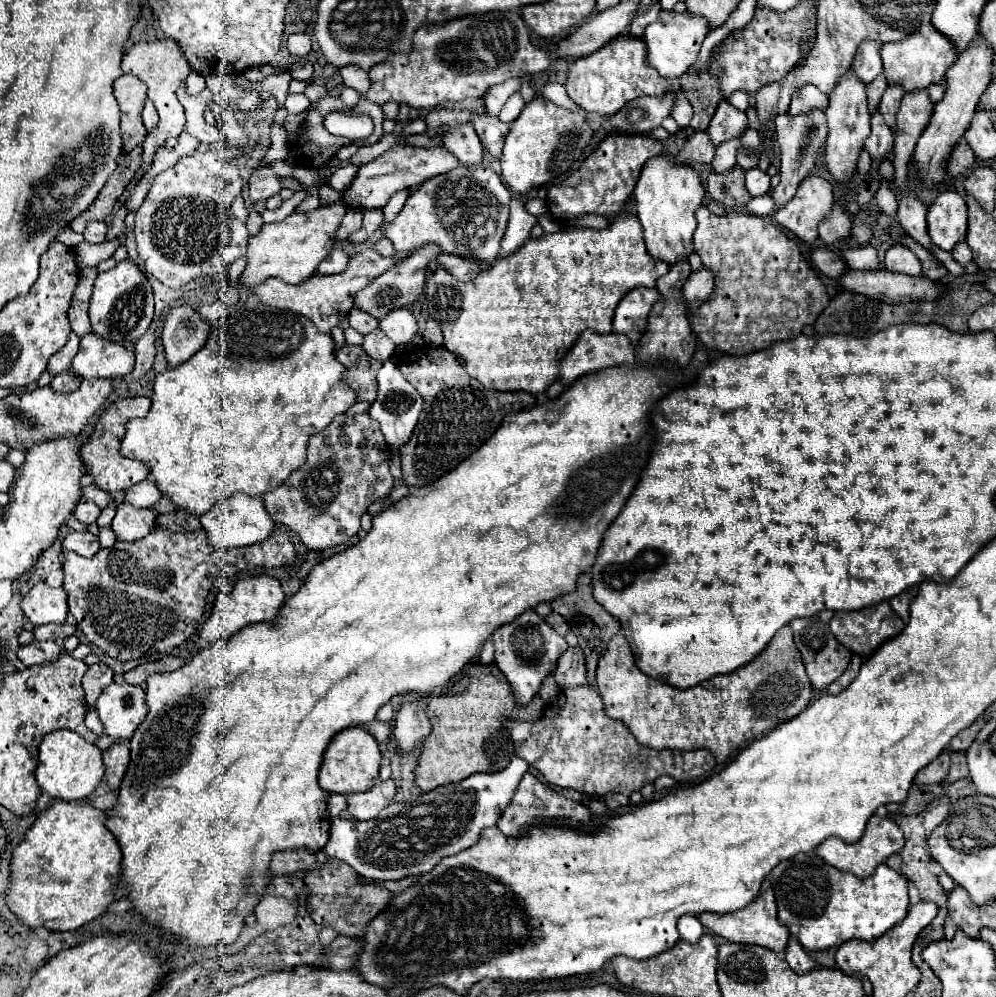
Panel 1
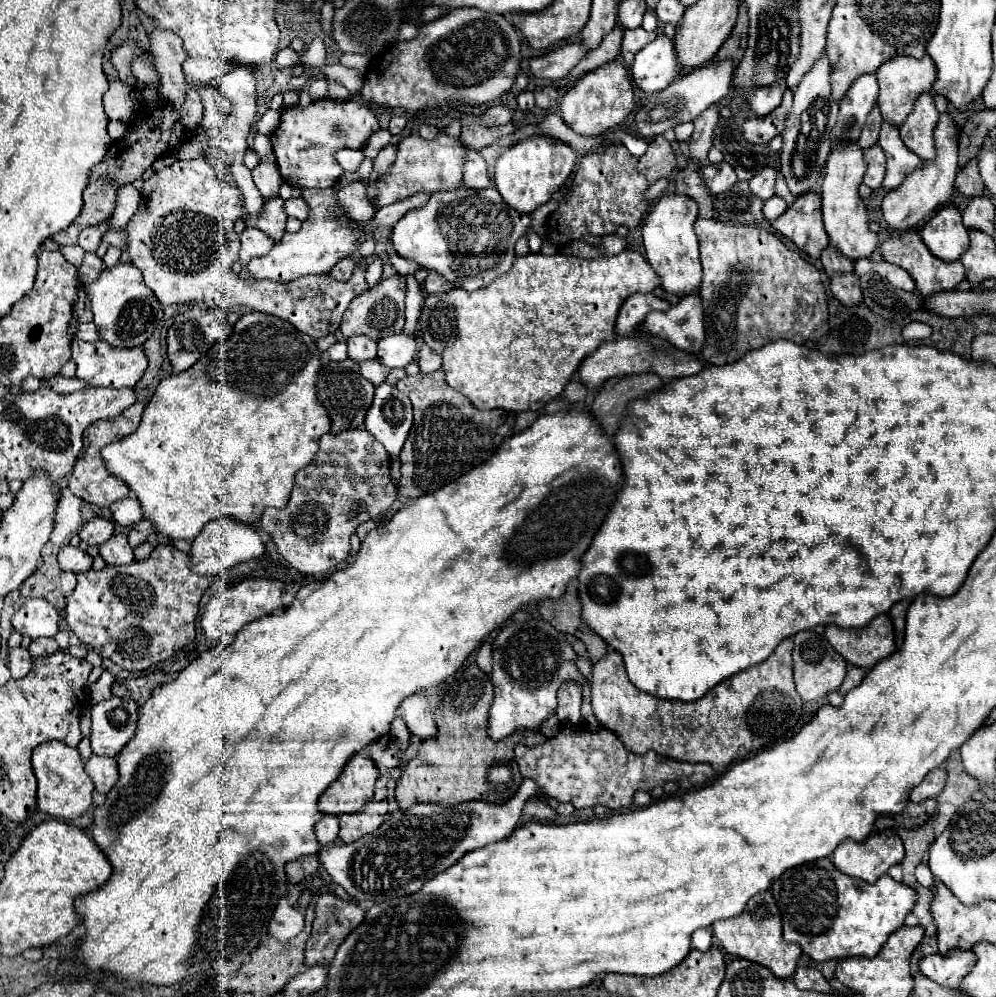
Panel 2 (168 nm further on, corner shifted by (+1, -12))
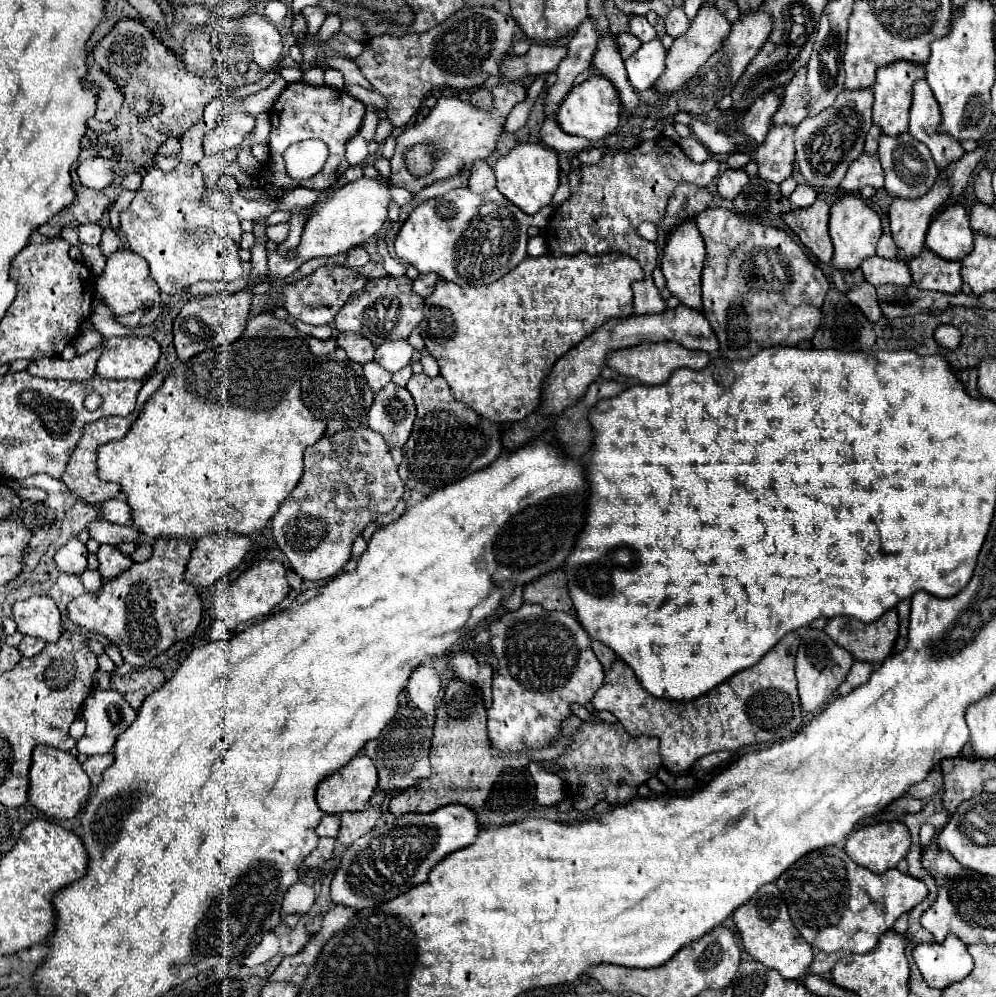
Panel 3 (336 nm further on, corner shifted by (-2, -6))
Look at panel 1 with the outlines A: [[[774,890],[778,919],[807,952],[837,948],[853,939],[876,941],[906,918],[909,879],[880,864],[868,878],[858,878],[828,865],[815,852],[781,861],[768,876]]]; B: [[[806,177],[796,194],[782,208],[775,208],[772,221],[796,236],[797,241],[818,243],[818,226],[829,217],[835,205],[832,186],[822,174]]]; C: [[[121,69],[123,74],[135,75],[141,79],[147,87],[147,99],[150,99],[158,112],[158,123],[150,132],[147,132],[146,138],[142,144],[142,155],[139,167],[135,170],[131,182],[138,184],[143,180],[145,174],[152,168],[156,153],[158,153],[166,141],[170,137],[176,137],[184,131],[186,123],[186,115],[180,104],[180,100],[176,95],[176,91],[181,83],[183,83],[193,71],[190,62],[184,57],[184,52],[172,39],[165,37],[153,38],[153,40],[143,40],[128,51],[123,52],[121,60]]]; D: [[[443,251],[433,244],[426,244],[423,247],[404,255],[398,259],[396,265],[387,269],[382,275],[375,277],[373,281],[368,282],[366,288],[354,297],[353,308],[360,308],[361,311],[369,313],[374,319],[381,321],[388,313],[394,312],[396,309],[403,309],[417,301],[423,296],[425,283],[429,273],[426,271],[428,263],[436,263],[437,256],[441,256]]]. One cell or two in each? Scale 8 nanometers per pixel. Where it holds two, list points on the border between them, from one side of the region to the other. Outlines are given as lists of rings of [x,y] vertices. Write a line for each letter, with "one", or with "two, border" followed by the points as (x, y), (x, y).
A: one
B: one
C: one
D: one

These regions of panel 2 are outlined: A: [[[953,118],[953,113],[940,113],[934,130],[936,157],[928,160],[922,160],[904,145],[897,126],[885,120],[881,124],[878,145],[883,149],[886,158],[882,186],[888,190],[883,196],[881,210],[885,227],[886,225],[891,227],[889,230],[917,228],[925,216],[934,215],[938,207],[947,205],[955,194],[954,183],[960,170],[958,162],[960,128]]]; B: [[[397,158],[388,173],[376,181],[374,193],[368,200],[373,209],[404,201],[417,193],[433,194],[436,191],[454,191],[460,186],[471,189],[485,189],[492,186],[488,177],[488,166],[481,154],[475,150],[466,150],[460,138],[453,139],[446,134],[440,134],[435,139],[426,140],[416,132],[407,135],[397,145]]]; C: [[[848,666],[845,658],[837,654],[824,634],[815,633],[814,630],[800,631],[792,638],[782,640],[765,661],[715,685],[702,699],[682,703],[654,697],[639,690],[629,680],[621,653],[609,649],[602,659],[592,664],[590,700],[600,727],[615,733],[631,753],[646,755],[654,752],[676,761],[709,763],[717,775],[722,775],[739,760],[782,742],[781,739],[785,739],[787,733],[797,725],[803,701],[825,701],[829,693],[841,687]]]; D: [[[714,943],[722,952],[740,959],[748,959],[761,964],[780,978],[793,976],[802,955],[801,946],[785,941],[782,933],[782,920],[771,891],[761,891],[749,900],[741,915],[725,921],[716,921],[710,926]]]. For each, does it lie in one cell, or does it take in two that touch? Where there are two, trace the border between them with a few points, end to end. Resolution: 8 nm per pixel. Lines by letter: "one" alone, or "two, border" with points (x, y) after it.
A: two, border (922, 160), (897, 186), (888, 190)
B: two, border (466, 150), (461, 168), (461, 182), (463, 184)
C: two, border (792, 638), (791, 660), (793, 679), (795, 688), (802, 701)
D: one

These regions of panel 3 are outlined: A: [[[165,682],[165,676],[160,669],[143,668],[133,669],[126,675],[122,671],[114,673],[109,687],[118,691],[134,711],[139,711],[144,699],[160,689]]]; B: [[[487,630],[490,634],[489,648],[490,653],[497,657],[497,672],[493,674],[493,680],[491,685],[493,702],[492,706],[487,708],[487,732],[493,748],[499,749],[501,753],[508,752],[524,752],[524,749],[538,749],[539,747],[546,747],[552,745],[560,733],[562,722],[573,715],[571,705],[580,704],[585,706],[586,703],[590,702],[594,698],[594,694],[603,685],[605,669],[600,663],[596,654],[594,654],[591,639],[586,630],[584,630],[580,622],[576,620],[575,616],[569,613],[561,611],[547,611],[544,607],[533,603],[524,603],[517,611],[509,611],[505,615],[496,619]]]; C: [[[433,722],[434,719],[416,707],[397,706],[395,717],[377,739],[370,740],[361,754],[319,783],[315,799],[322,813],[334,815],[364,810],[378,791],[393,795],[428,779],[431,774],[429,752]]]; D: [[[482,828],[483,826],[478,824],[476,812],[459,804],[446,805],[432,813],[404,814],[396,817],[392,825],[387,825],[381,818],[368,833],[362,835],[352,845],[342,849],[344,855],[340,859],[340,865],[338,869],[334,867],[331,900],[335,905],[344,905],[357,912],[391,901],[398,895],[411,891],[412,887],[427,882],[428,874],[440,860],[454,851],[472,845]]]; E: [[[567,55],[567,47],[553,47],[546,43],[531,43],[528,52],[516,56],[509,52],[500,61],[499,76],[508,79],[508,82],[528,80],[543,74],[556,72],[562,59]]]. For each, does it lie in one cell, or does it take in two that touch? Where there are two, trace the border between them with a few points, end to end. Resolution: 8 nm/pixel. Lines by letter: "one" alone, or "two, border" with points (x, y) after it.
A: one
B: one
C: two, border (362, 753), (371, 760), (375, 767), (377, 772), (376, 788), (378, 790)
D: one
E: one

